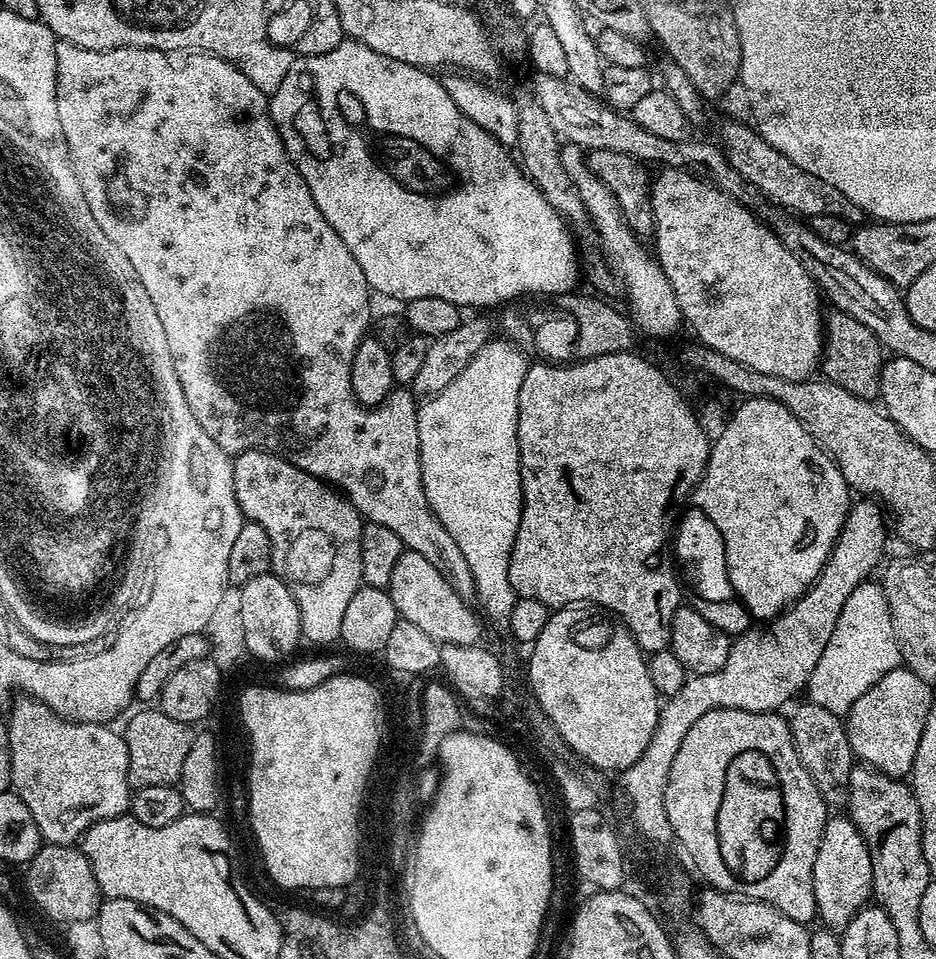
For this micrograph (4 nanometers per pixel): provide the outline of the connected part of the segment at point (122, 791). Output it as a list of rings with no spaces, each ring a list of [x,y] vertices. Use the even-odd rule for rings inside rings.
[[[24,698],[7,717],[8,741],[12,751],[12,788],[26,802],[41,837],[49,844],[75,845],[99,820],[123,816],[130,808],[128,788],[128,744],[108,724],[80,724],[65,720],[48,704]]]

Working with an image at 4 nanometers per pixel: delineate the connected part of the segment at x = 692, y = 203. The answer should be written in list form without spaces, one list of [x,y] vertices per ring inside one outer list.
[[[665,167],[663,170],[664,172],[660,172],[657,176],[654,176],[654,179],[651,181],[650,184],[650,191],[652,194],[652,209],[654,210],[654,222],[656,223],[656,230],[654,233],[654,241],[656,240],[656,252],[654,251],[655,259],[658,261],[661,270],[664,272],[666,278],[670,282],[670,286],[673,287],[673,294],[675,294],[678,302],[678,306],[680,307],[680,315],[686,321],[687,327],[688,324],[690,327],[696,331],[696,336],[701,345],[706,348],[713,348],[718,354],[722,354],[726,359],[733,360],[738,364],[744,364],[745,367],[749,368],[750,370],[754,370],[755,372],[761,372],[762,374],[768,374],[770,376],[777,376],[778,378],[782,378],[783,380],[806,380],[809,379],[813,374],[812,371],[817,371],[818,365],[821,363],[822,360],[822,353],[824,350],[824,321],[825,317],[822,315],[820,316],[820,300],[822,304],[822,293],[819,288],[816,287],[816,284],[812,280],[812,276],[808,273],[808,271],[804,268],[804,263],[801,262],[800,257],[796,256],[795,253],[791,252],[783,242],[776,237],[775,232],[772,231],[771,228],[768,227],[767,224],[761,222],[753,213],[749,212],[747,208],[744,207],[740,201],[735,200],[732,196],[728,196],[725,192],[720,191],[719,188],[695,177],[691,176],[688,172],[681,172],[678,168],[670,168]]]

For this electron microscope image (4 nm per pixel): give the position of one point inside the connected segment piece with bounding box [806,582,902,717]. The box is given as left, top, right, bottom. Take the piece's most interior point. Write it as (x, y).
(862, 648)

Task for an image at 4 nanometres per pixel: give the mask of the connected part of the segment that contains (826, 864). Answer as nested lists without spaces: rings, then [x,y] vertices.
[[[833,815],[824,823],[822,838],[818,842],[818,854],[812,871],[814,902],[819,923],[828,928],[843,930],[872,896],[872,867],[868,847],[856,824],[847,815]]]

